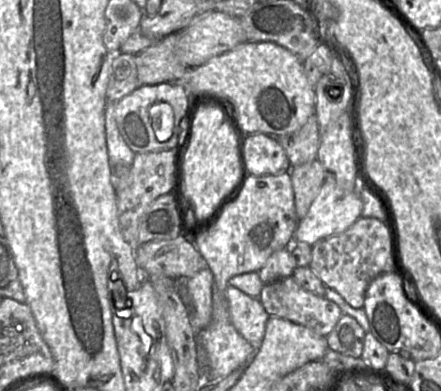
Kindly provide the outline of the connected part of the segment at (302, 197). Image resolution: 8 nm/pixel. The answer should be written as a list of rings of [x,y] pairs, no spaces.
[[[318,159],[292,166],[290,170],[294,204],[299,220],[303,219],[325,181],[325,171]]]

